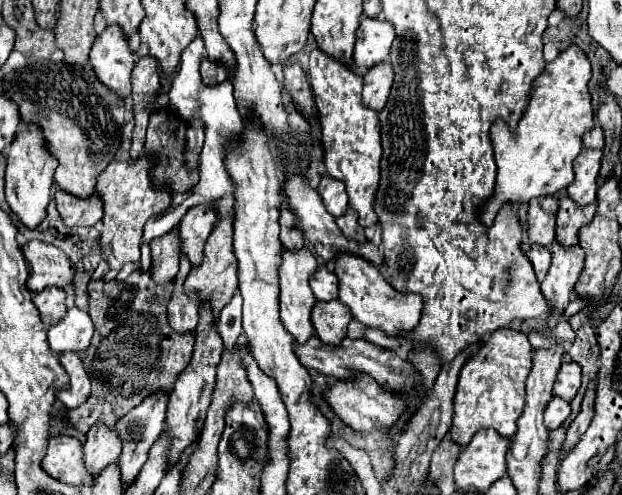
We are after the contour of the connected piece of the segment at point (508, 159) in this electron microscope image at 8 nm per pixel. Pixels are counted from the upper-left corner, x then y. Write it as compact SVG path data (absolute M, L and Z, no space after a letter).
M570 45L568 49L560 51L558 57L546 65L546 75L536 79L532 95L530 95L530 105L526 107L516 131L510 131L504 121L496 121L490 131L490 139L494 145L494 159L498 167L496 175L496 187L494 195L484 203L480 211L480 219L490 225L494 217L498 215L500 207L504 203L528 203L534 197L542 195L558 195L560 189L566 189L574 181L574 171L572 163L582 151L582 135L590 129L594 129L594 107L592 107L592 95L588 89L590 77L592 77L592 67L586 57L586 53L578 45Z

